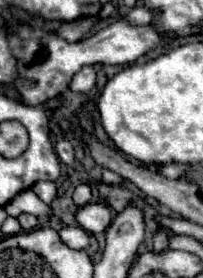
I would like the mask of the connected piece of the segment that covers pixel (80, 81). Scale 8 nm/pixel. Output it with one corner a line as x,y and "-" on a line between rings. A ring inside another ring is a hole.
84,66
70,82
72,92
90,92
96,84
96,72
92,66

